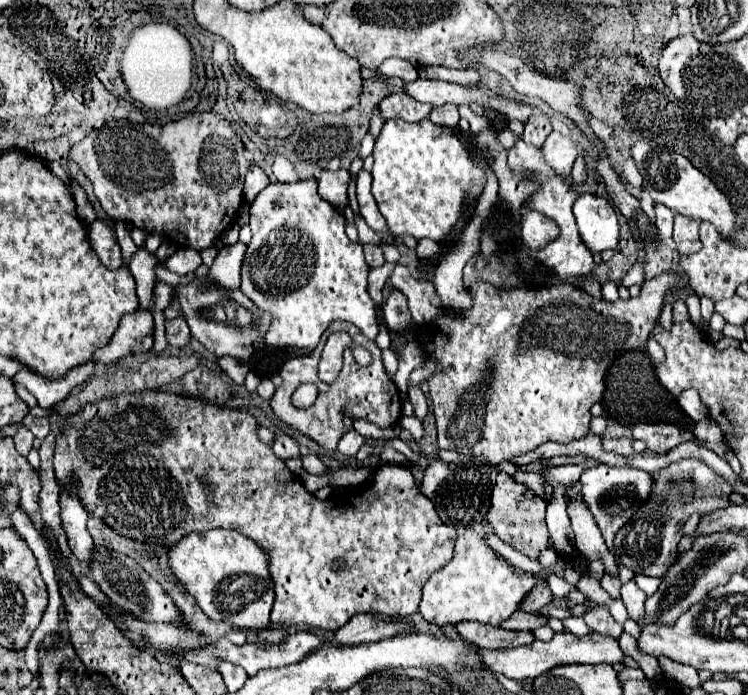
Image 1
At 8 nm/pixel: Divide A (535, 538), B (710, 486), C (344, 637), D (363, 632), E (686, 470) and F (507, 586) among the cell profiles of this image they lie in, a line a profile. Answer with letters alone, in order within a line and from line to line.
A
B E
C D
F

